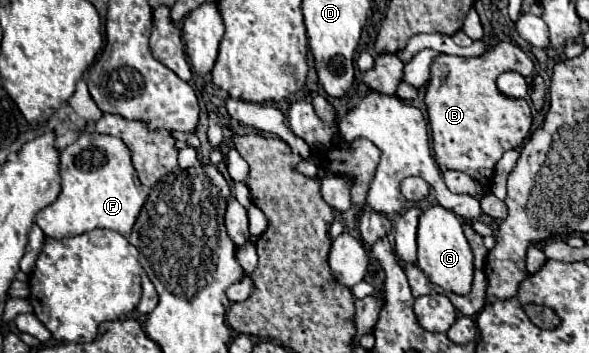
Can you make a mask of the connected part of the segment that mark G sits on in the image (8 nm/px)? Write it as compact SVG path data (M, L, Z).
M431 206L421 212L417 228L417 266L427 274L427 278L441 286L443 290L455 294L469 294L473 280L473 254L471 246L463 234L461 218L443 206Z

